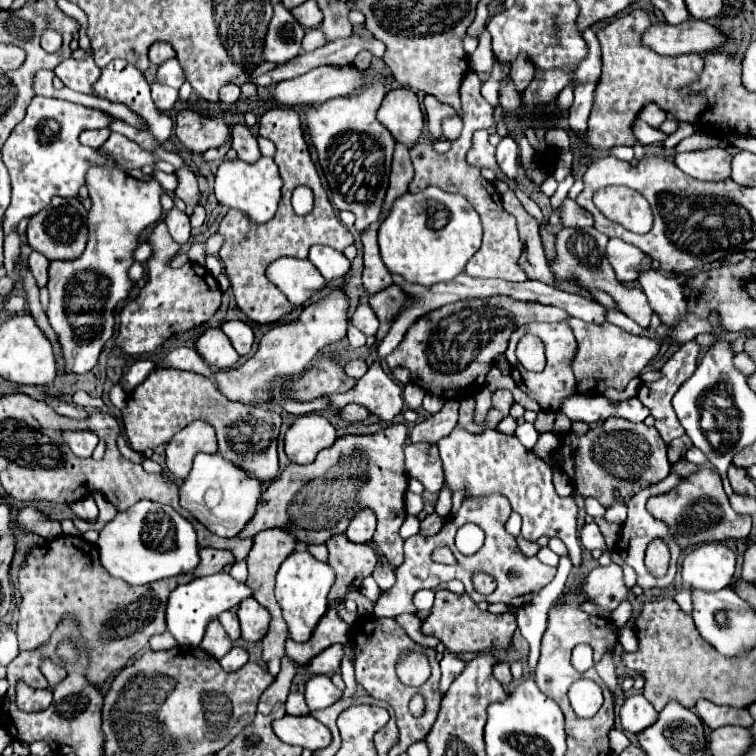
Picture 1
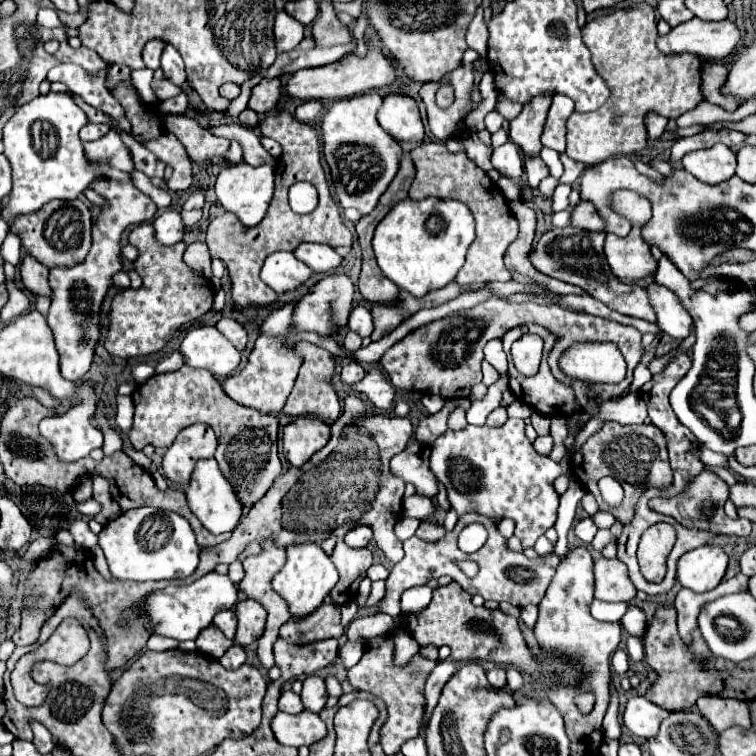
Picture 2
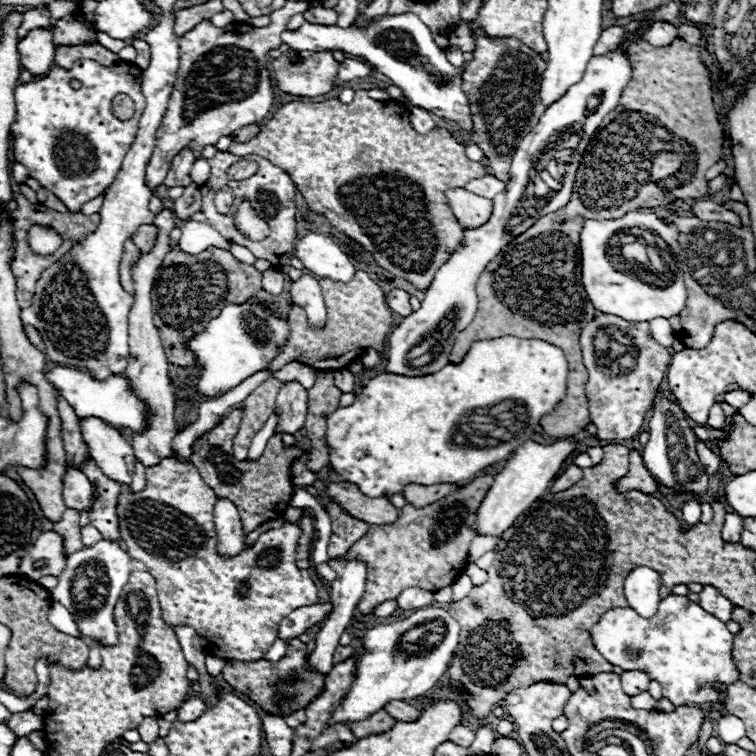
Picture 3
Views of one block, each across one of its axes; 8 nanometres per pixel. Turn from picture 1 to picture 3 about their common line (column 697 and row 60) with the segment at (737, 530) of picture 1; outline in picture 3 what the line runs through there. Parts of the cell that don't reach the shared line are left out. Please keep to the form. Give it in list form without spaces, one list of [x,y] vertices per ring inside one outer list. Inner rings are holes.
[[[482,32],[476,34],[474,60],[470,60],[462,72],[462,90],[468,96],[472,110],[472,140],[484,150],[492,174],[502,182],[510,178],[510,160],[518,142],[530,132],[544,112],[538,98],[544,70],[546,62],[540,58],[540,54],[516,38],[490,38]]]

